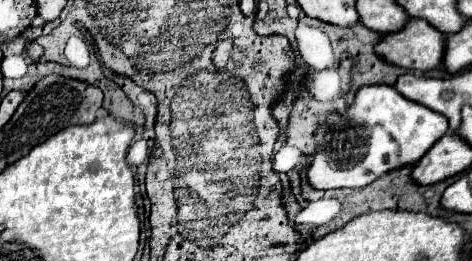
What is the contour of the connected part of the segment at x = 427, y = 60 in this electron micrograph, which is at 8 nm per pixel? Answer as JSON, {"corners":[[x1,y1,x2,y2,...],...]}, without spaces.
{"corners":[[410,18,408,24,394,34,386,34,376,48,388,62,408,70,434,70,442,64,446,52,446,34,420,18]]}

